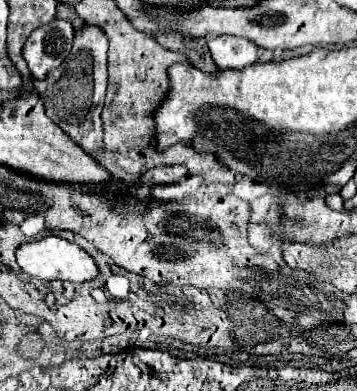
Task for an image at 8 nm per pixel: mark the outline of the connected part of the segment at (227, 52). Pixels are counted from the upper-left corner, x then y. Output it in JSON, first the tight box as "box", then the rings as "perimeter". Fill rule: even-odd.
{"box":[207,36,259,70],"perimeter":[[[217,36],[207,40],[213,60],[221,70],[239,70],[251,66],[259,58],[259,46],[239,36]]]}

